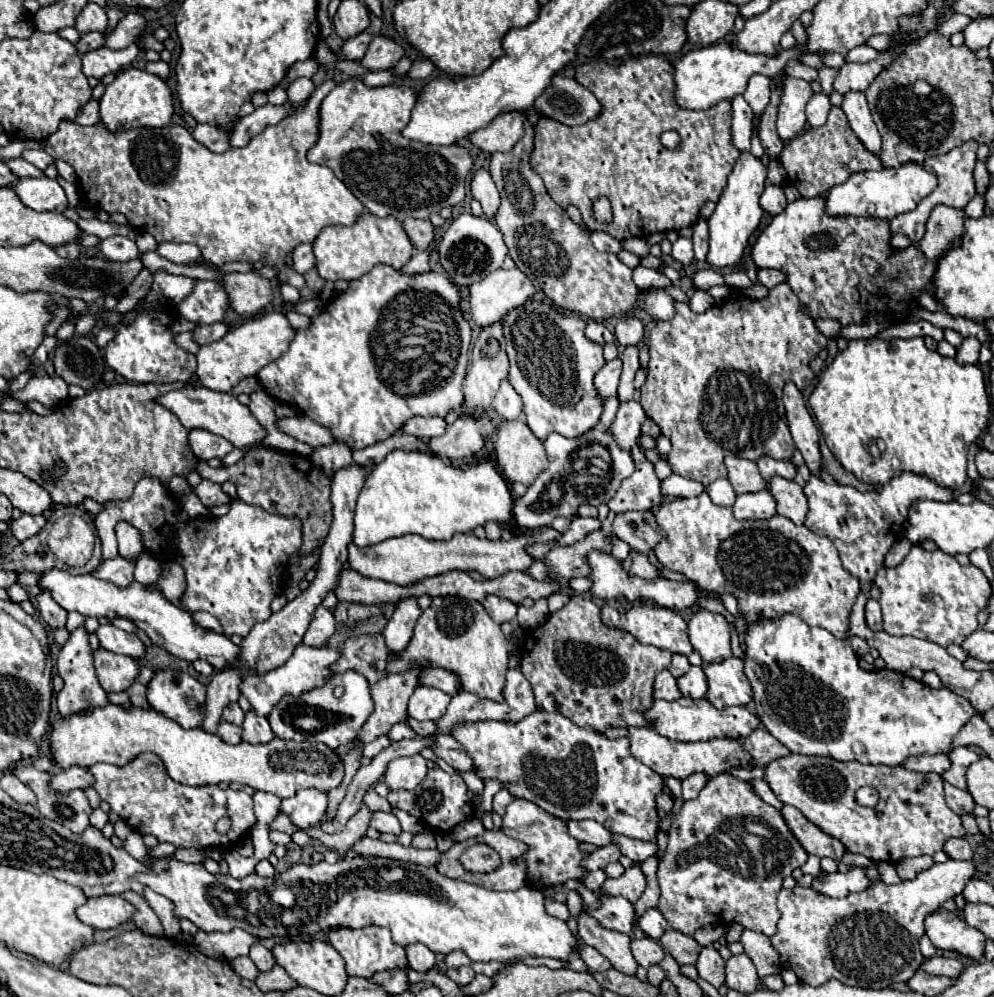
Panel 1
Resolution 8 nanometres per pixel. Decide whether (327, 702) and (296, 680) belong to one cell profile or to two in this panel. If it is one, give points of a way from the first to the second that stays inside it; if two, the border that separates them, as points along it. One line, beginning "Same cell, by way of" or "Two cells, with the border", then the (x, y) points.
Two cells, with the border (271, 711), (287, 695), (303, 695), (303, 693), (308, 693), (311, 689), (324, 687), (329, 681), (333, 680), (336, 672)

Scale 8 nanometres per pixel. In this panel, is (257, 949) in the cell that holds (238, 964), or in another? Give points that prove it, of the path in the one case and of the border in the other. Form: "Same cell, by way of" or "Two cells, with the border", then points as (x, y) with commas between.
Two cells, with the border (248, 956), (251, 957), (253, 963), (255, 963), (257, 969), (259, 969), (260, 972)

